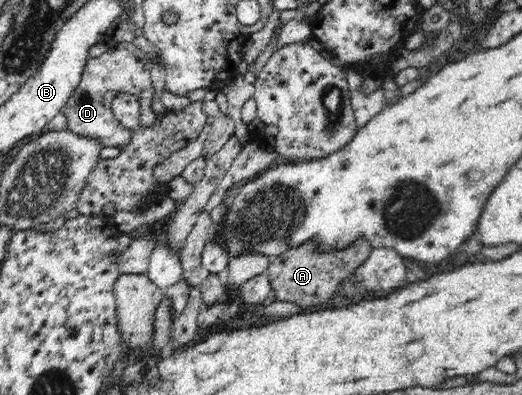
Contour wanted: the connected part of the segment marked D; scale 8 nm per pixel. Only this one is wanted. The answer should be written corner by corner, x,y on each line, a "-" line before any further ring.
133,43
110,45
101,55
87,59
77,90
64,106
62,113
67,119
66,128
87,138
96,138
105,148
124,149
133,136
133,131
125,128
111,112
110,104
119,92
127,92
137,98
140,104
140,126
151,126
159,114
151,109
154,89
151,82
153,63
147,54

